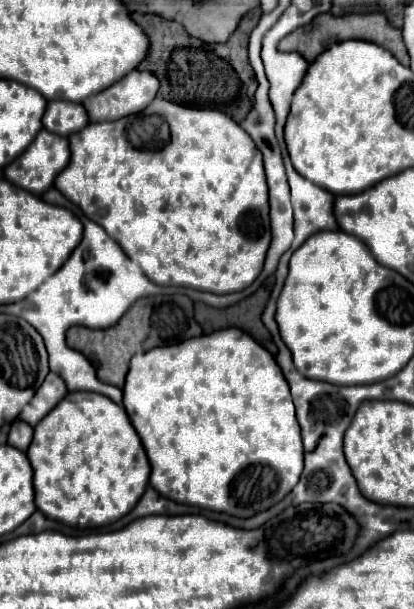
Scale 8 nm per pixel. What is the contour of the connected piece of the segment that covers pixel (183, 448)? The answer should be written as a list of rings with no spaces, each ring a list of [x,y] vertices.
[[[239,328],[217,330],[133,356],[123,406],[147,452],[151,486],[173,502],[251,518],[281,502],[299,482],[303,444],[289,384],[273,356]]]

